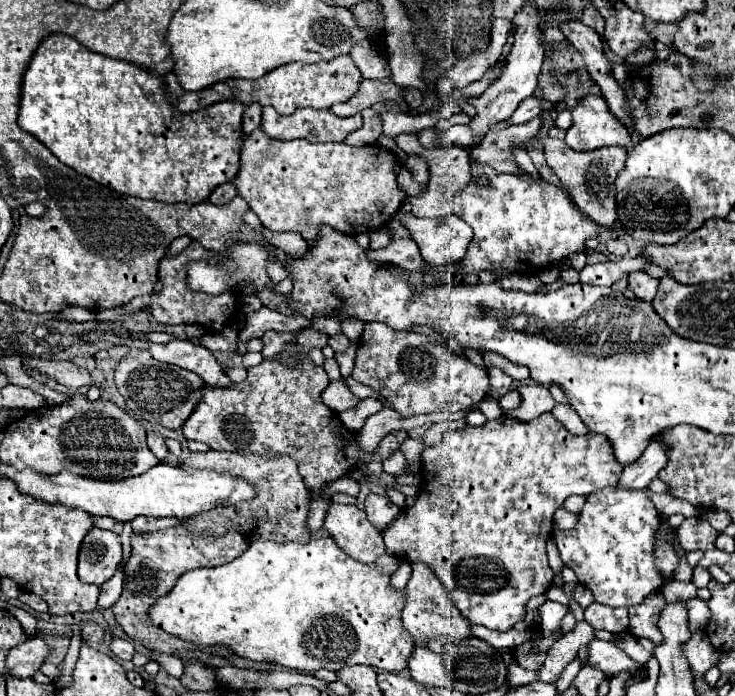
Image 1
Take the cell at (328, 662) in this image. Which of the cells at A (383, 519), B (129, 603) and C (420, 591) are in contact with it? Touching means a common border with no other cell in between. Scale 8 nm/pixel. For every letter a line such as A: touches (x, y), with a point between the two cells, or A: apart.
A: apart
B: touches (173, 586)
C: touches (401, 620)

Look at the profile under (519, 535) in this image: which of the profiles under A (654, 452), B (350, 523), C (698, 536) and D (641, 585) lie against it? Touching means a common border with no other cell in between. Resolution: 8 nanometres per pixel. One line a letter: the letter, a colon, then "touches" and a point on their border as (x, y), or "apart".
A: touches (619, 476)
B: touches (383, 541)
C: apart
D: touches (600, 489)

